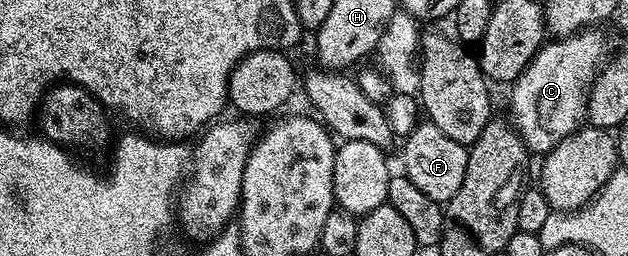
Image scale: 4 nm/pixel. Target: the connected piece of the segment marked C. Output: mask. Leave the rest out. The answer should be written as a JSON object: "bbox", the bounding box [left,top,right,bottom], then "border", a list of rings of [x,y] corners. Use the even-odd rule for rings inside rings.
{"bbox":[509,28,607,155],"border":[[[586,28],[576,34],[546,41],[529,67],[512,83],[513,95],[509,98],[509,106],[513,109],[511,121],[534,155],[548,154],[586,121],[587,91],[607,58],[605,38],[599,31]]]}

